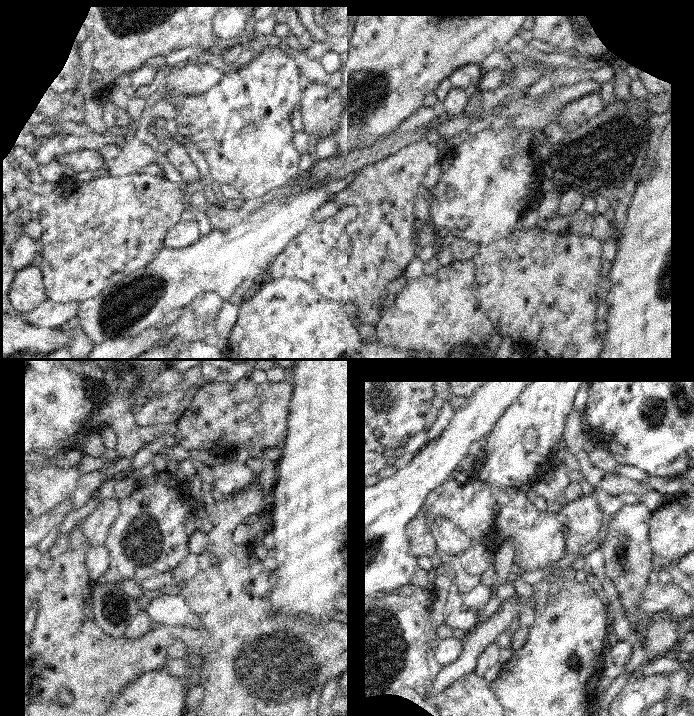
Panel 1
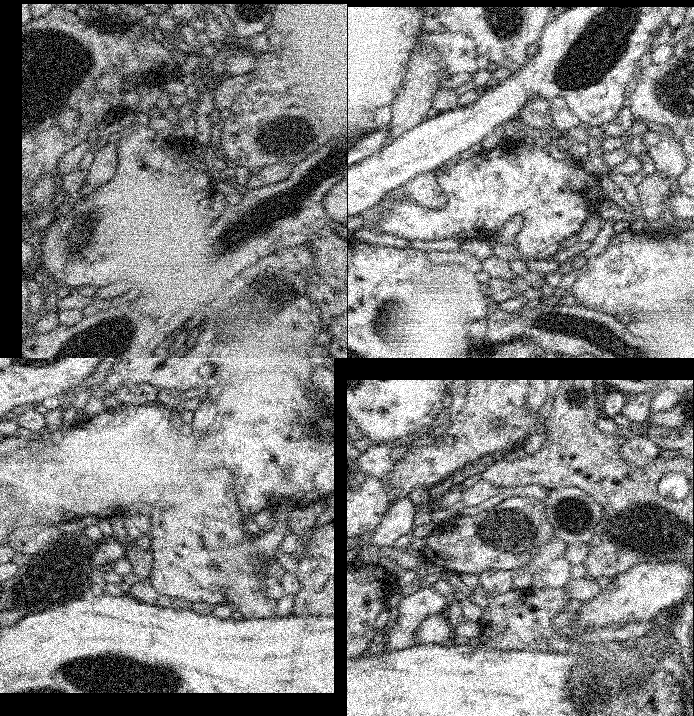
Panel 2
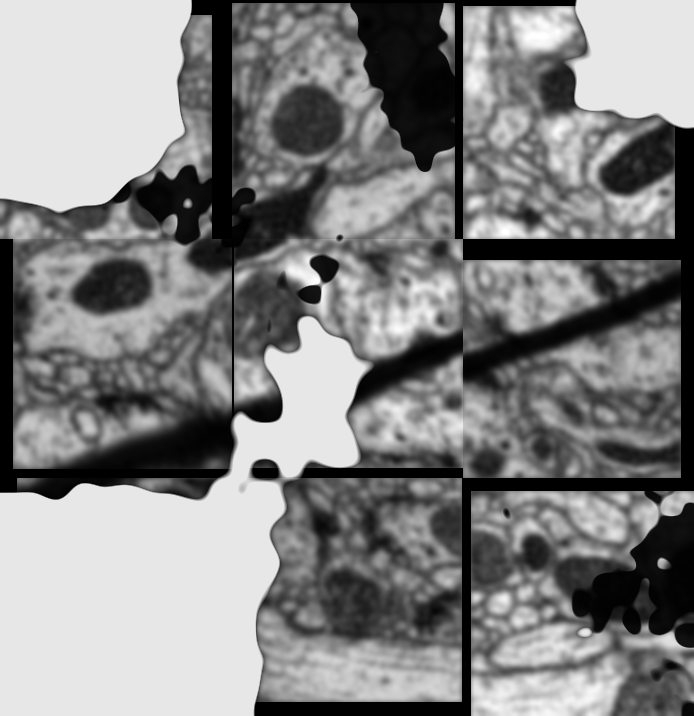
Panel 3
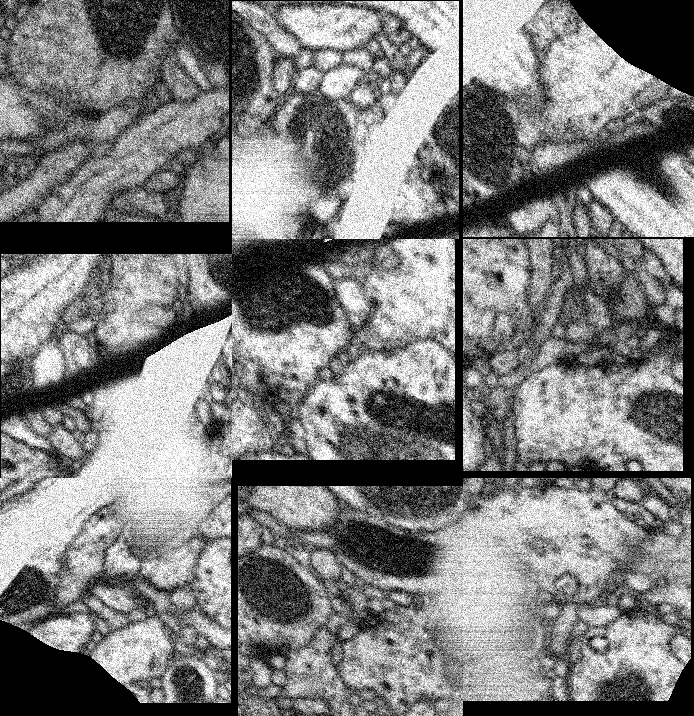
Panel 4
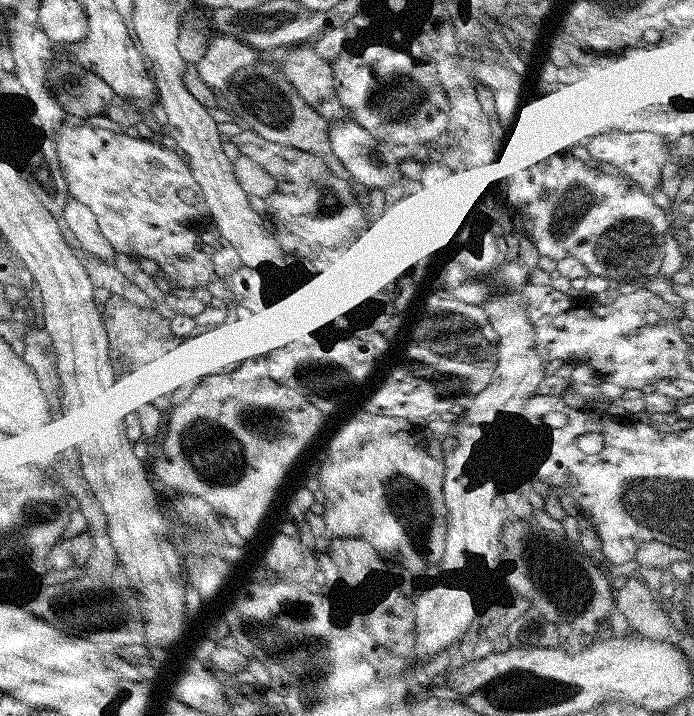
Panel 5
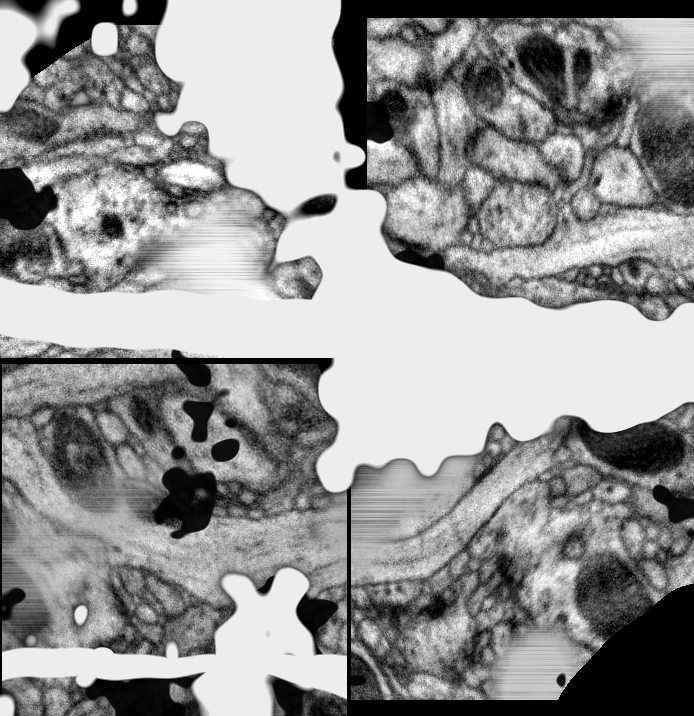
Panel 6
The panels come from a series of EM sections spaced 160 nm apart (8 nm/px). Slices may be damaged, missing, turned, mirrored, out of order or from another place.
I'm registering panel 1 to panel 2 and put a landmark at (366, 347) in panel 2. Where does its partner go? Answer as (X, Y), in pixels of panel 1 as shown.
(693, 392)

